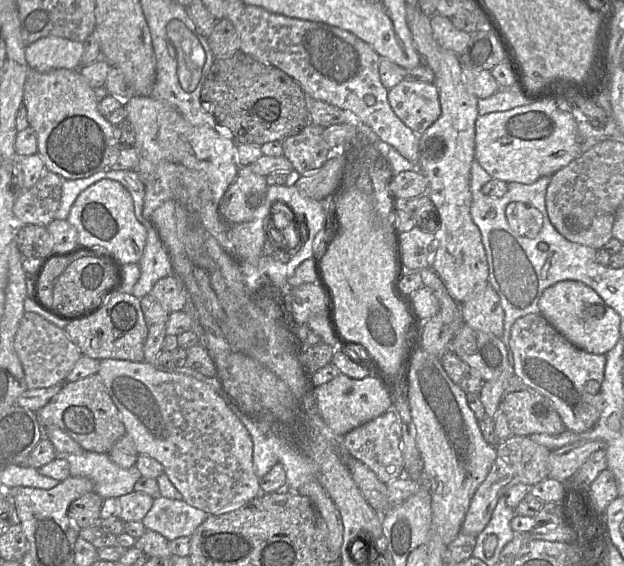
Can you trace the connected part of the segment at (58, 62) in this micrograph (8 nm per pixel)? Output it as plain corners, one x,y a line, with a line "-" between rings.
58,36
43,37
26,48
31,69
47,72
53,69
79,70
84,43

